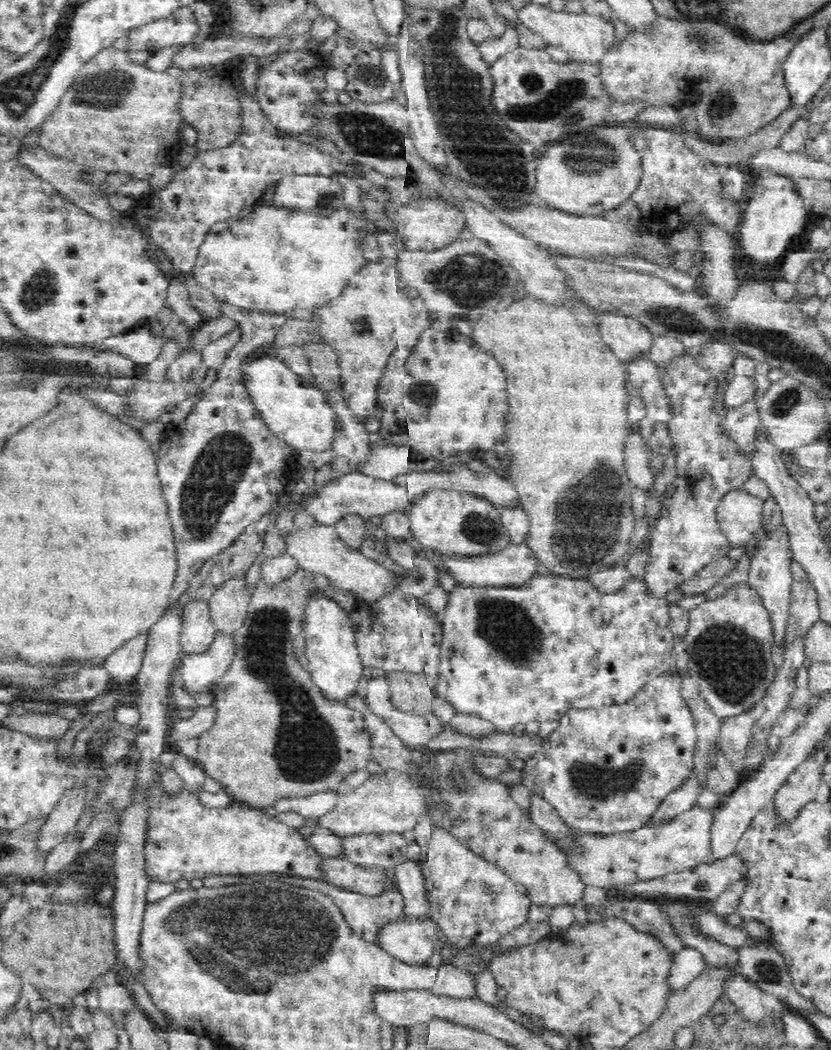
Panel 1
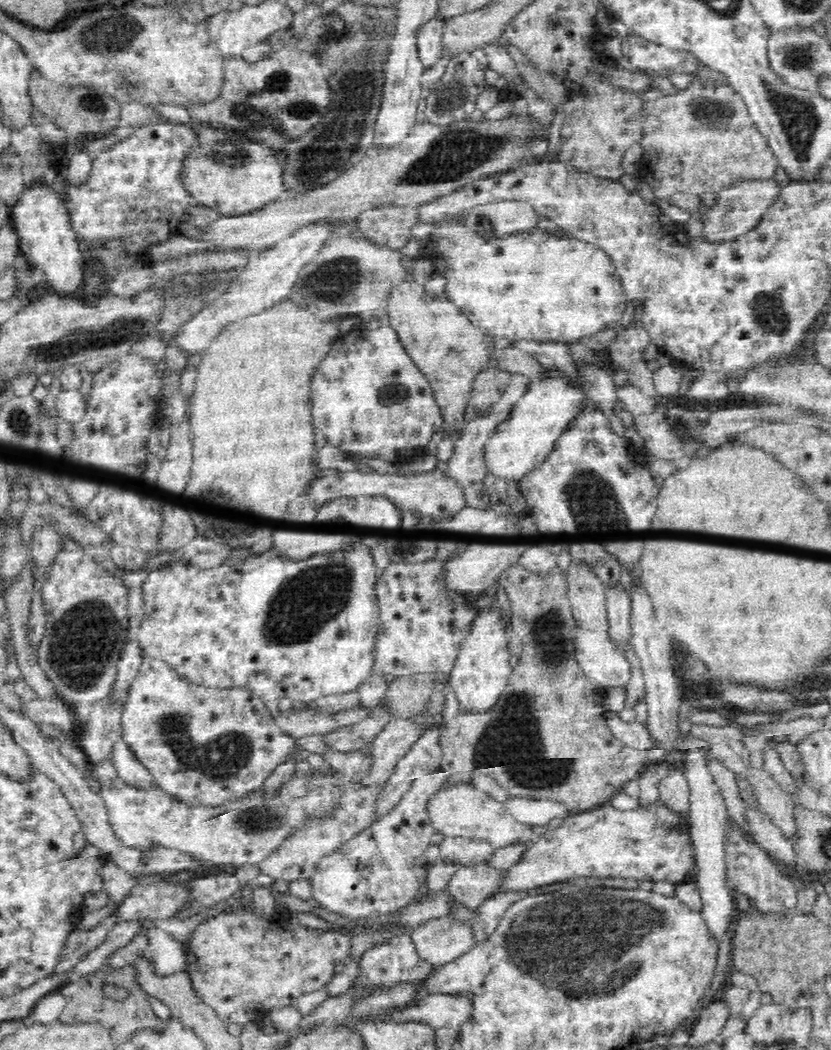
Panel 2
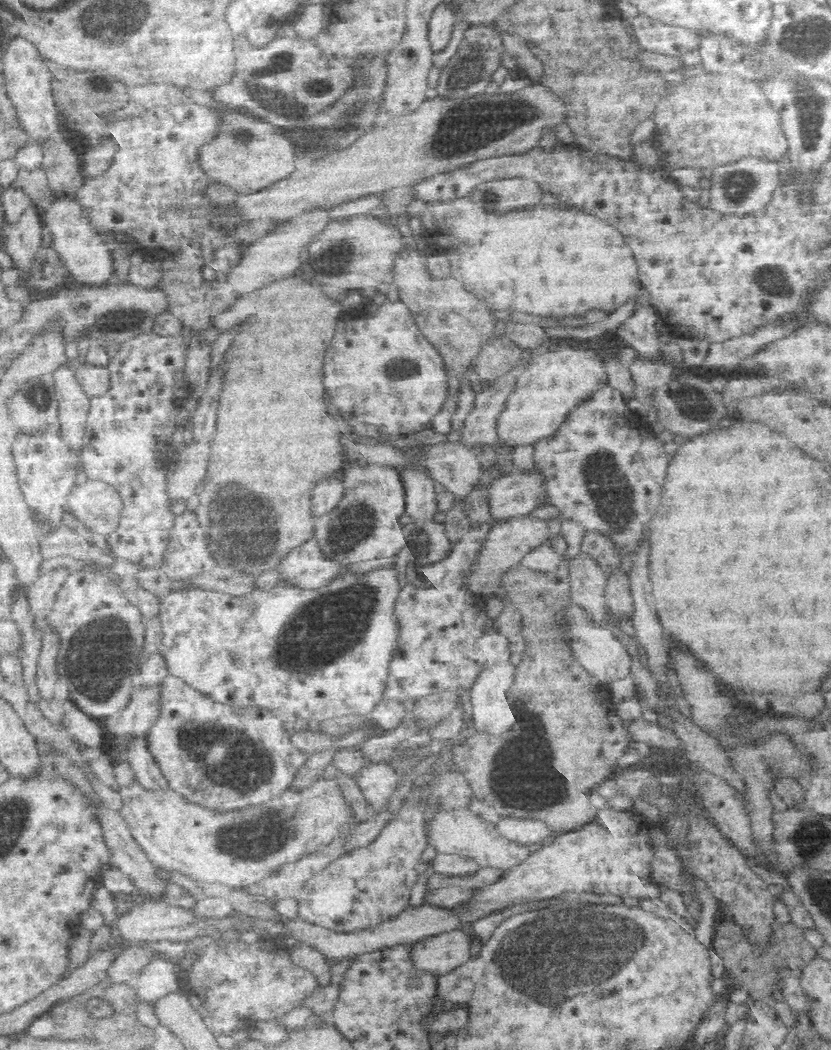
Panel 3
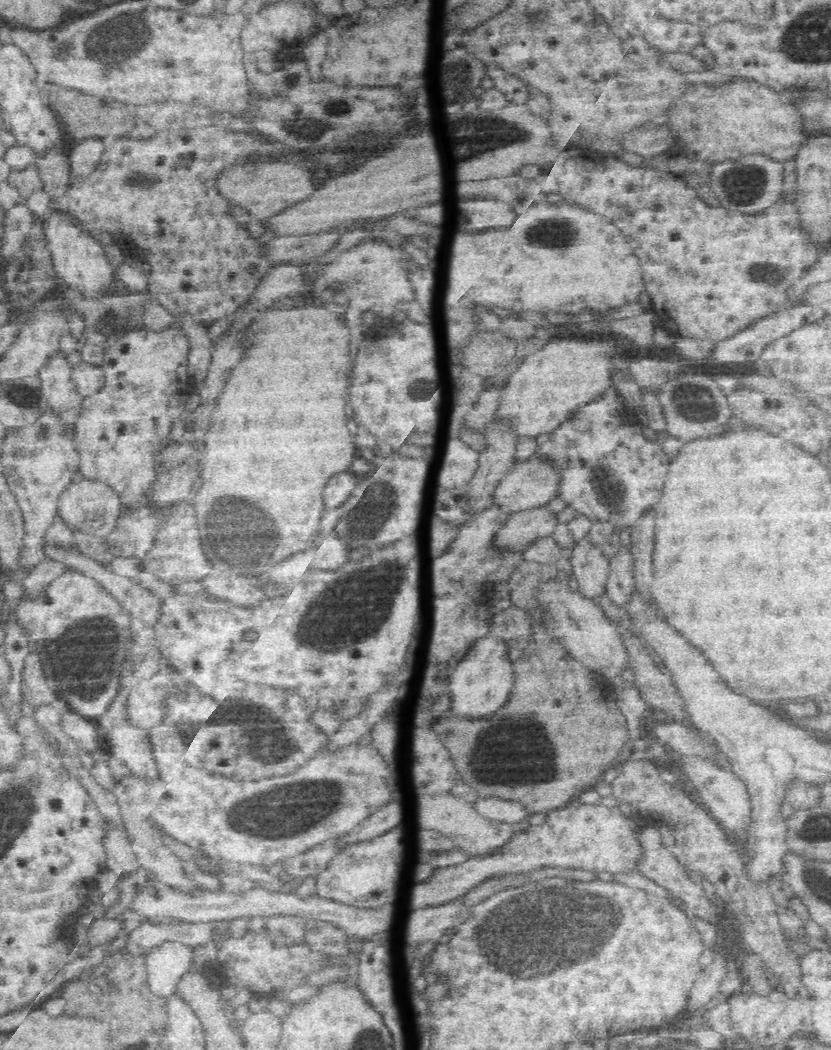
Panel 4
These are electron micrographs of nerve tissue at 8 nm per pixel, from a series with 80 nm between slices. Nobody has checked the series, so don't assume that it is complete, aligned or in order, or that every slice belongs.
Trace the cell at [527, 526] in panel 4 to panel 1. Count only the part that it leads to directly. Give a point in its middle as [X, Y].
[319, 550]

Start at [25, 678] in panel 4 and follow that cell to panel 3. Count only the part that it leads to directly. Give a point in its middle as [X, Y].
[47, 674]

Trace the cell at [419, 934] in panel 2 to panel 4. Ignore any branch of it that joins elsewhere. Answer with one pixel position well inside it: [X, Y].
[424, 925]

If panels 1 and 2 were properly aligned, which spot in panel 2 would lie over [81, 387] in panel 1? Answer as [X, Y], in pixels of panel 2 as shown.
[732, 420]

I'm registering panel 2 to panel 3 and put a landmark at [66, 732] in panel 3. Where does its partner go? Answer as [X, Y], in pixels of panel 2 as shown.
[45, 719]

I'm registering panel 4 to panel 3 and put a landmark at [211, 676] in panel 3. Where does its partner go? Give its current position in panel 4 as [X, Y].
[211, 678]

